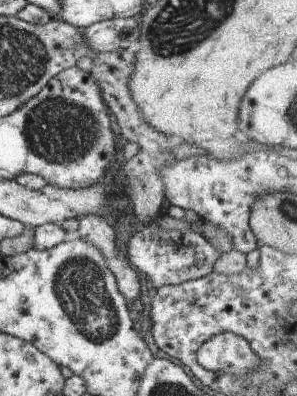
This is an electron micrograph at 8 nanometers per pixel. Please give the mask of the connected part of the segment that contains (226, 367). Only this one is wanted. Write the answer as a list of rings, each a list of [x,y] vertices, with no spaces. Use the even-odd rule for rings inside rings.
[[[230,332],[205,341],[197,351],[197,360],[204,369],[237,378],[256,372],[263,365],[250,349],[250,344],[242,336]]]

